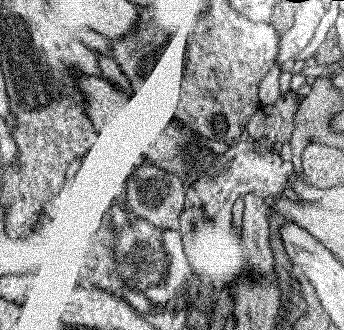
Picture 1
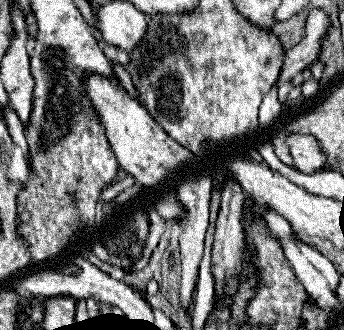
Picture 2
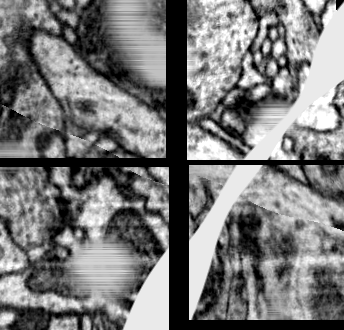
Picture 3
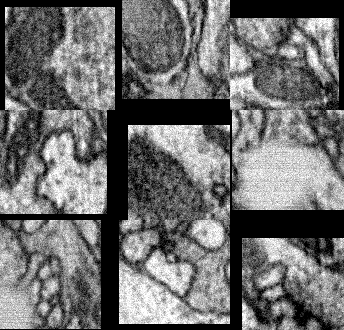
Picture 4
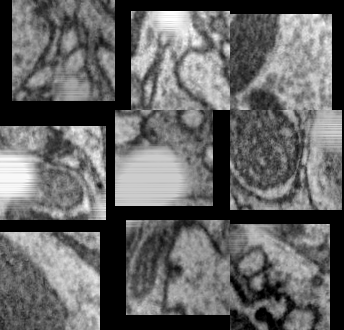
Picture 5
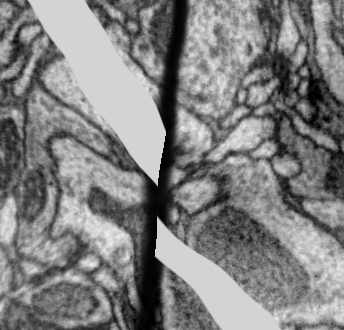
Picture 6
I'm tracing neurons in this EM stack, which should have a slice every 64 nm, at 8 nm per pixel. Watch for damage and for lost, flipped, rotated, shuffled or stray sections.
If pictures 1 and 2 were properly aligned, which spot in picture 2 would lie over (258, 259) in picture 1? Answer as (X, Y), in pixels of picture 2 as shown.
(231, 221)

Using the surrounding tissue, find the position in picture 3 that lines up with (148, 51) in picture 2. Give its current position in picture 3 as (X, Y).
(103, 17)

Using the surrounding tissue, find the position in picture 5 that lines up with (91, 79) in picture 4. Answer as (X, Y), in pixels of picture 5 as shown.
(303, 87)

